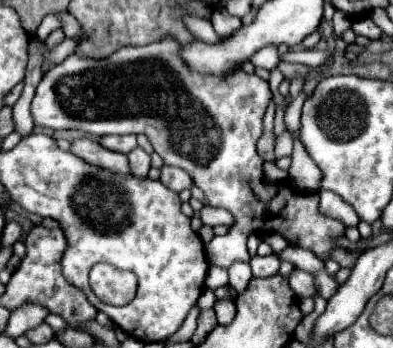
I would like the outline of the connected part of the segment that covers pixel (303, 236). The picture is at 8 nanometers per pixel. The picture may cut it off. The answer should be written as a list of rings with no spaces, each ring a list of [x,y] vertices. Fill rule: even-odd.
[[[164,38],[162,42],[150,46],[124,46],[114,56],[104,60],[78,58],[74,54],[68,56],[62,64],[54,66],[36,88],[30,108],[34,126],[52,130],[82,130],[94,138],[106,134],[144,134],[164,164],[178,166],[192,176],[194,184],[204,192],[208,206],[226,208],[234,216],[234,224],[228,232],[224,236],[214,236],[214,240],[204,246],[212,266],[228,270],[234,262],[248,262],[250,256],[246,240],[254,232],[278,232],[290,246],[312,250],[322,262],[330,260],[330,252],[336,248],[336,240],[344,236],[346,224],[320,212],[318,194],[302,194],[292,190],[288,184],[272,184],[264,178],[264,160],[256,152],[256,142],[264,134],[262,118],[272,100],[268,82],[256,74],[246,74],[244,70],[236,70],[226,78],[200,76],[182,64],[178,50],[180,44],[176,40]]]

